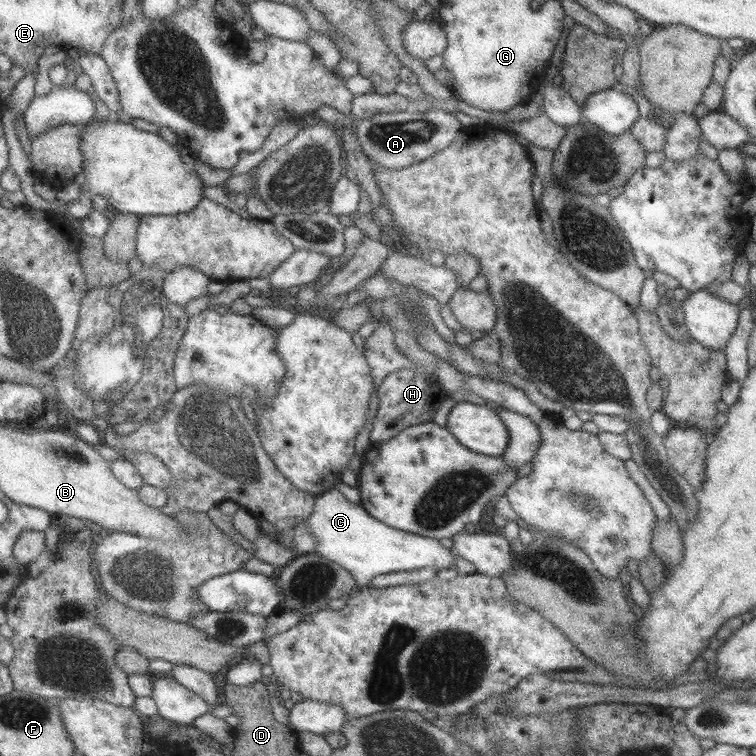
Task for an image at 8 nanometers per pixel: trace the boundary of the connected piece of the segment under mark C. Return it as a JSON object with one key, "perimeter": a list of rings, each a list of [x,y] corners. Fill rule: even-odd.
{"perimeter":[[[339,489],[328,490],[317,498],[313,514],[303,520],[312,528],[312,540],[320,544],[317,553],[349,570],[357,581],[357,589],[369,586],[373,578],[381,574],[413,571],[426,566],[435,566],[437,571],[454,567],[451,548],[443,547],[431,537],[411,534],[377,520],[362,503],[351,502]]]}

